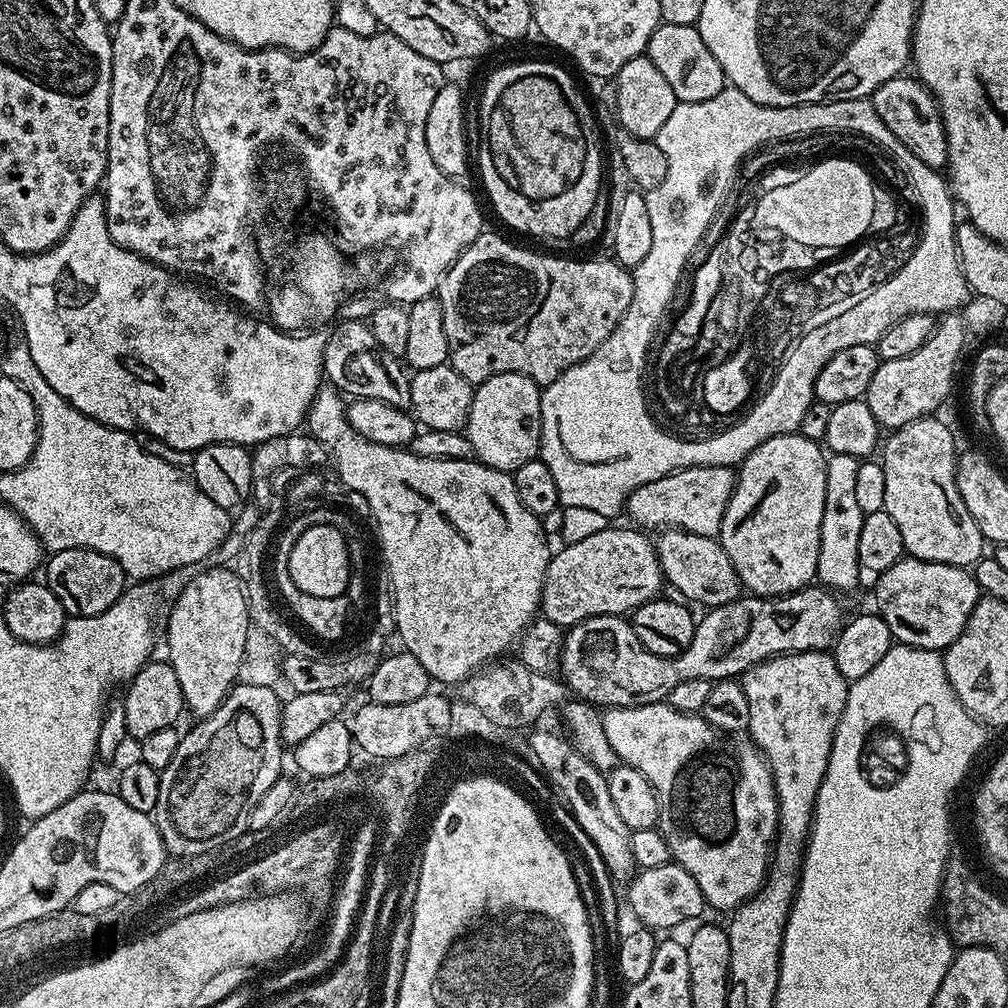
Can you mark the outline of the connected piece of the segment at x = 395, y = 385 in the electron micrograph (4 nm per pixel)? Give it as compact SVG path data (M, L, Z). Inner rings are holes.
M342 320L335 325L337 328L332 333L327 333L324 341L324 375L327 383L352 398L378 398L378 402L390 402L390 406L411 409L412 382L405 365L380 345L365 321L363 324L360 320Z

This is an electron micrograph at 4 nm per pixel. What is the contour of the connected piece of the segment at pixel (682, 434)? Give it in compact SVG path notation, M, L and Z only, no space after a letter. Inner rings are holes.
M725 86L718 94L714 94L714 98L706 98L706 102L677 103L674 114L666 118L666 123L662 125L662 130L658 130L654 141L666 156L668 167L658 188L646 192L646 210L650 214L650 230L654 230L654 239L650 242L650 254L646 254L646 258L642 258L640 265L632 272L634 298L610 338L606 338L606 342L602 342L602 346L598 346L590 358L570 366L566 374L543 385L540 394L538 456L546 462L546 466L550 466L550 474L554 474L561 505L564 508L582 506L583 509L594 510L609 518L615 518L619 512L621 515L630 493L638 486L646 486L646 482L654 482L680 468L736 466L755 448L762 446L762 442L796 432L802 422L802 414L806 414L808 407L814 403L814 382L822 366L826 366L826 362L830 362L838 350L859 344L875 345L880 336L886 334L894 322L906 318L906 314L952 314L963 309L970 300L970 289L956 248L958 218L952 209L954 197L950 185L937 169L914 158L914 154L910 154L910 150L906 150L906 146L902 146L902 142L898 142L890 130L886 130L886 122L878 118L871 99L829 100L819 104L799 104L793 108L761 108L758 102L746 98L742 90ZM821 127L857 128L859 132L876 136L876 140L896 152L896 157L902 162L902 170L913 179L912 184L916 185L922 202L926 224L924 244L920 244L920 252L916 252L916 259L912 260L911 265L895 278L882 282L879 291L873 292L872 297L844 300L840 308L828 308L828 316L816 316L816 320L800 320L800 324L788 324L788 332L776 332L776 336L768 336L768 332L764 332L764 336L748 336L748 332L744 332L744 328L748 328L748 316L730 318L728 340L738 358L752 354L766 338L772 338L772 346L764 372L754 390L742 404L732 408L734 429L726 435L716 426L716 410L706 400L704 364L710 360L708 348L714 348L716 344L724 348L726 344L722 328L729 307L717 299L706 298L694 328L682 330L684 320L696 308L696 298L702 289L692 281L680 280L676 271L680 269L684 256L688 256L697 237L701 237L704 224L708 223L716 200L720 200L720 192L724 192L724 184L728 184L728 172L732 172L732 164L736 164L736 156L740 156L740 152L745 152L767 137Z

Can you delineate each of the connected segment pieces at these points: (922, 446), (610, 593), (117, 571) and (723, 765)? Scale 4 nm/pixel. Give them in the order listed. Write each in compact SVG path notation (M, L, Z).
M933 415L915 419L887 435L881 454L885 475L884 511L901 531L905 553L919 560L967 568L983 559L986 541L958 492L958 442L946 427Z
M635 527L608 528L583 538L573 544L565 543L561 552L553 551L548 562L546 578L540 595L540 612L543 619L560 625L567 630L573 624L595 616L624 616L644 605L648 600L657 599L661 595L660 587L665 587L664 571L660 569L660 559L656 553L656 545L651 539L647 540L643 531Z
M71 548L51 553L46 560L48 577L46 583L62 602L68 616L97 616L105 612L126 587L126 577L122 566L106 554L98 554L89 548Z
M667 702L658 704L647 704L646 706L634 706L633 708L605 708L602 712L602 727L609 739L610 746L616 752L619 761L629 764L634 770L646 774L650 786L654 786L656 797L660 803L659 830L666 838L666 844L670 846L672 860L683 866L686 874L698 882L698 886L704 895L705 905L709 909L717 908L725 914L731 913L739 904L745 904L754 893L760 890L764 881L768 879L768 869L770 861L774 855L774 845L778 839L778 829L780 827L780 807L776 801L776 787L772 771L768 765L768 759L761 752L754 741L744 734L733 734L723 732L714 726L707 724L703 715L690 712L679 712Z

